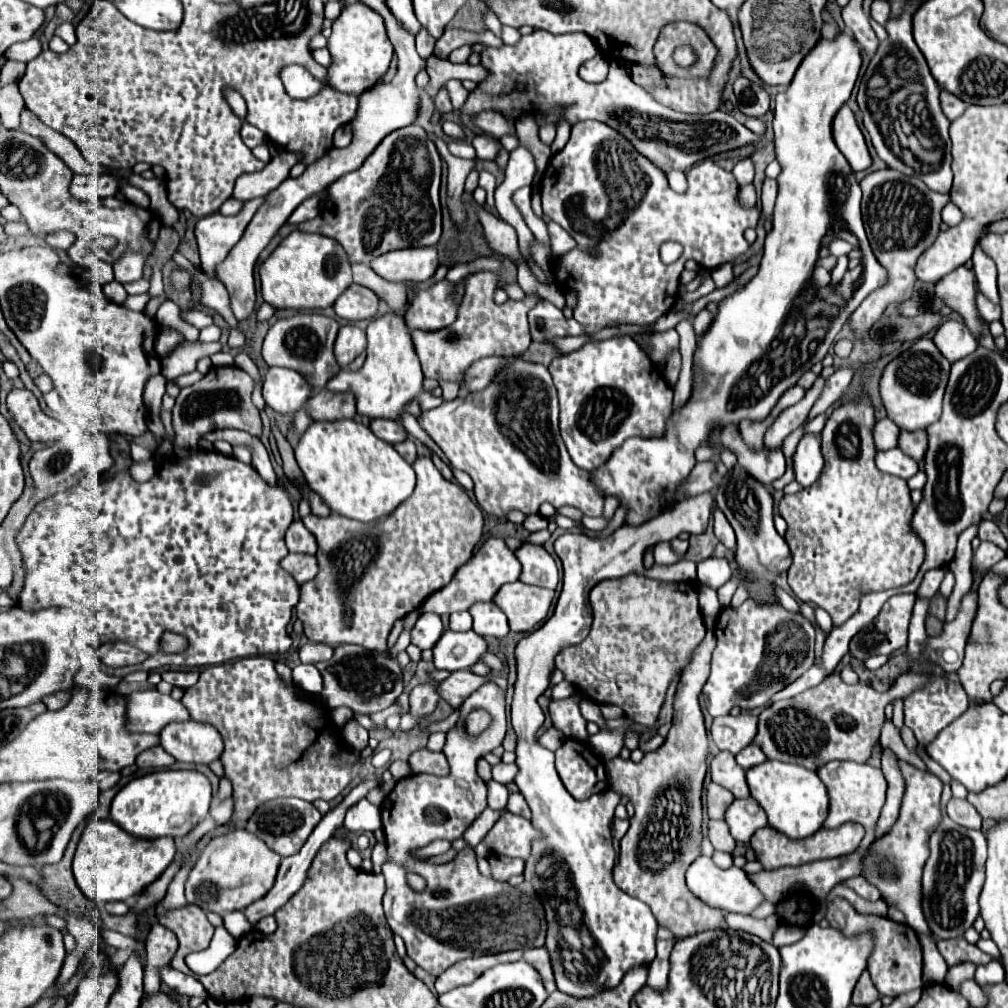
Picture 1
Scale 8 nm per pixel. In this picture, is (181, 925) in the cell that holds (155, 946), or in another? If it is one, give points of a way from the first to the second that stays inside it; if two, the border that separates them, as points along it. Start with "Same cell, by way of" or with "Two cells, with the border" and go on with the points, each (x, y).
Two cells, with the border (158, 920), (163, 926), (172, 930), (178, 938), (178, 950), (170, 964)

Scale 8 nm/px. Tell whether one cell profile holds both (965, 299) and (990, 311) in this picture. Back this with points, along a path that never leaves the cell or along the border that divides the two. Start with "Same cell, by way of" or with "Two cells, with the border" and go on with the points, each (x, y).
Two cells, with the border (977, 292), (977, 310), (979, 311), (981, 318), (986, 323), (989, 324)

